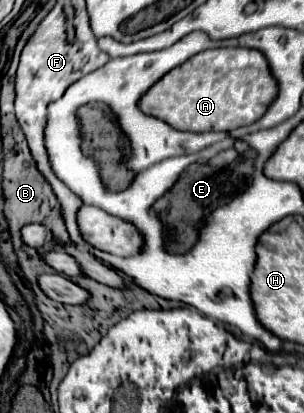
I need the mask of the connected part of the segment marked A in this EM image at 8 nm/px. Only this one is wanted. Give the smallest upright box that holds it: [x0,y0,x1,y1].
[138,47,276,131]

